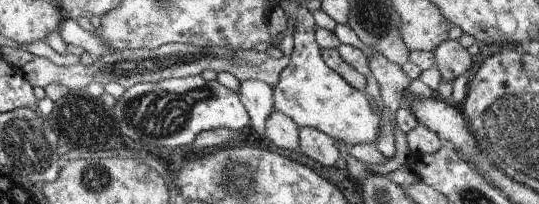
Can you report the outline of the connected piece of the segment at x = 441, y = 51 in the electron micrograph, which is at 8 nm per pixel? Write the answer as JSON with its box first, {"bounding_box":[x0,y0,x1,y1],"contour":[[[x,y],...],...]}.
{"bounding_box":[433,39,473,81],"contour":[[[459,39],[442,42],[433,52],[436,58],[435,66],[443,80],[453,81],[471,68],[473,58],[459,43]]]}

